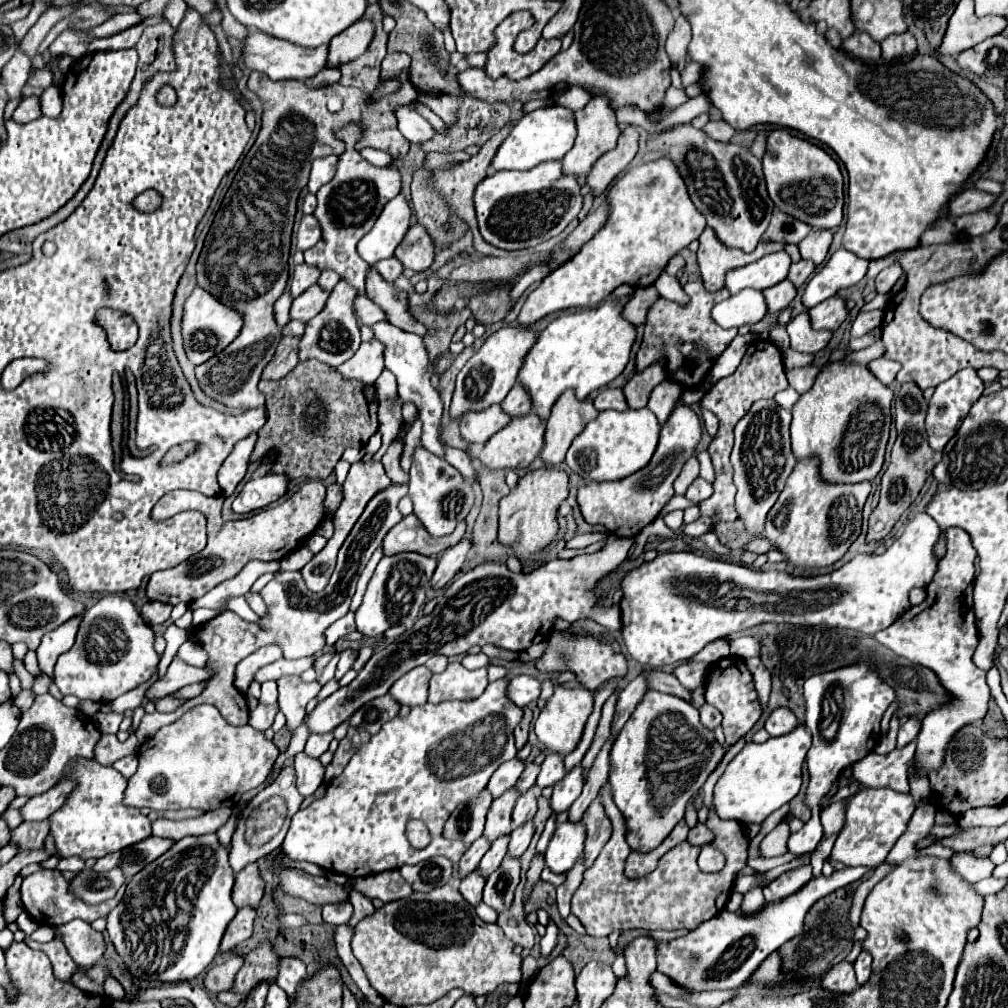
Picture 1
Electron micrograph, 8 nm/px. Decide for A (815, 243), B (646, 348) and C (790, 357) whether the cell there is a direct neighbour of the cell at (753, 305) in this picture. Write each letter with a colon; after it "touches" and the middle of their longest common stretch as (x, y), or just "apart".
A: apart
B: touches (715, 321)
C: apart

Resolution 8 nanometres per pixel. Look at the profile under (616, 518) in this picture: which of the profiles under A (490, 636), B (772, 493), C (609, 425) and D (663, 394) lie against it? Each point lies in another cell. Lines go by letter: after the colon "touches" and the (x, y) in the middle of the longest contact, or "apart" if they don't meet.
A: touches (621, 536)
B: apart
C: touches (636, 470)
D: touches (671, 410)

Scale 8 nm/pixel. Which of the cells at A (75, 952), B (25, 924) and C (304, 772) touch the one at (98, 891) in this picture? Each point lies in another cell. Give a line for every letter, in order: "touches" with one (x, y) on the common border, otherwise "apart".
A: apart
B: apart
C: apart

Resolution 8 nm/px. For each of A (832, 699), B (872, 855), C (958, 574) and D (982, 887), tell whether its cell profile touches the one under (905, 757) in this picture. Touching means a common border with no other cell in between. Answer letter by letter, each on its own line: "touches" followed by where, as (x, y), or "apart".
A: touches (861, 759)
B: touches (886, 786)
C: touches (914, 751)
D: apart

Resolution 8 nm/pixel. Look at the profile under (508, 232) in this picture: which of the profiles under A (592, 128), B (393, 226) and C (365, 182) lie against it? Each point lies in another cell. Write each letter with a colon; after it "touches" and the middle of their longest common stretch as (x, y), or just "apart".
A: touches (568, 174)
B: apart
C: apart

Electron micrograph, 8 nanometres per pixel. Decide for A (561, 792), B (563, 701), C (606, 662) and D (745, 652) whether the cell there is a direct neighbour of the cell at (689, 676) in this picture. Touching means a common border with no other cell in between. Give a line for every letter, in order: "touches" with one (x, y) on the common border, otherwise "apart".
A: apart
B: apart
C: apart
D: apart

